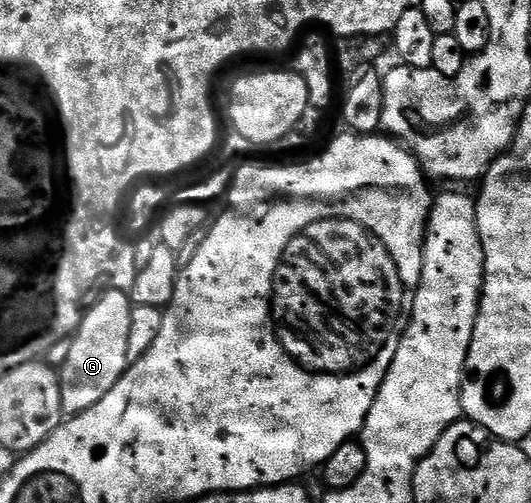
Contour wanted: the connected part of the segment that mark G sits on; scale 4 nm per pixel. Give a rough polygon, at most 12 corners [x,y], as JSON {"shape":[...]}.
{"shape":[[109,287],[59,369],[62,414],[82,413],[131,364],[134,304]]}

